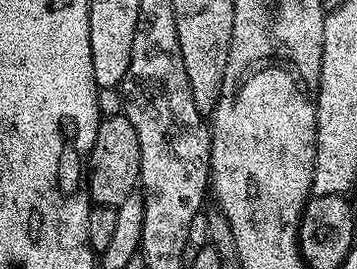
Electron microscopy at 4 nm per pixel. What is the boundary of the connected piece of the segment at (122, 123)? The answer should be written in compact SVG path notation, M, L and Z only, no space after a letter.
M123 113L101 118L98 125L98 137L94 137L94 145L86 156L86 186L88 198L93 204L115 209L126 201L126 197L137 194L140 181L140 150L138 149L138 133L134 133L134 125Z

